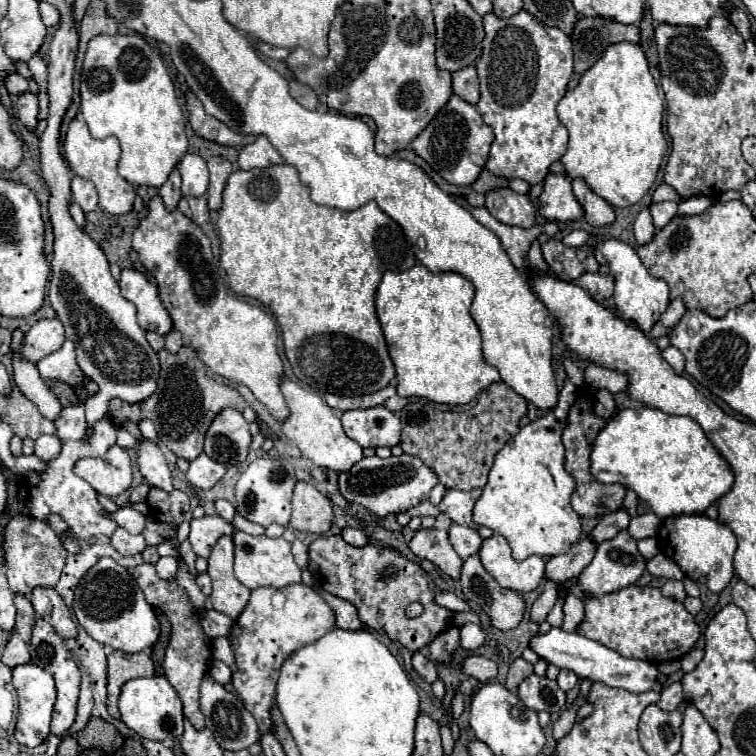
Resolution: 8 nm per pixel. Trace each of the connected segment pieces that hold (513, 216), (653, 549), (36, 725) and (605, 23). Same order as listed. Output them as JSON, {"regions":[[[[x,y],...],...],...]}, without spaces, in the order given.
{"regions":[[[[496,188],[486,194],[486,210],[500,222],[520,228],[534,224],[534,206],[526,194],[512,192],[510,188]]],[[[644,538],[644,540],[640,540],[640,554],[642,554],[646,560],[654,558],[654,556],[658,554],[658,544],[656,544],[656,540],[654,540],[654,538]]],[[[24,664],[12,670],[12,682],[18,692],[18,720],[16,720],[14,736],[20,744],[34,748],[42,744],[46,736],[50,734],[50,716],[52,716],[52,708],[56,702],[54,678],[36,664]]],[[[580,18],[572,32],[574,44],[574,74],[568,82],[570,88],[576,88],[582,74],[590,70],[604,50],[610,44],[618,42],[632,42],[638,44],[638,26],[624,26],[614,20],[606,18]]]]}

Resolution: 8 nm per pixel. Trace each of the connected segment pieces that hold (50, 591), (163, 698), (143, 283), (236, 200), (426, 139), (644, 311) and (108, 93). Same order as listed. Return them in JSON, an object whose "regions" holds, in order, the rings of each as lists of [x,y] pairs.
{"regions":[[[[36,588],[36,590],[32,590],[30,602],[36,610],[36,616],[50,622],[54,626],[54,630],[64,640],[76,638],[76,624],[72,620],[72,612],[54,588]]],[[[164,676],[152,678],[134,678],[122,686],[122,694],[118,700],[118,708],[122,714],[122,722],[132,728],[138,736],[158,742],[172,742],[182,736],[184,716],[182,716],[182,702],[176,690]]],[[[122,270],[120,290],[126,300],[130,300],[138,310],[138,324],[142,330],[152,330],[166,336],[172,330],[172,320],[160,302],[158,288],[146,280],[138,270]]],[[[288,164],[248,172],[236,170],[224,188],[218,234],[220,266],[226,270],[230,288],[238,296],[256,298],[272,310],[282,328],[286,358],[300,382],[318,392],[356,396],[378,392],[394,380],[396,368],[382,336],[374,296],[386,270],[404,272],[416,264],[416,258],[412,242],[376,202],[368,202],[354,212],[314,204],[308,186],[300,182],[296,168]]],[[[454,94],[446,102],[446,106],[438,110],[432,122],[416,136],[416,140],[412,142],[412,150],[420,158],[424,158],[430,164],[430,168],[436,170],[446,182],[470,186],[478,178],[488,160],[492,140],[492,128],[484,124],[476,106],[464,102],[460,96]]],[[[606,240],[596,246],[594,252],[596,260],[604,266],[610,268],[610,274],[614,278],[614,302],[618,304],[618,310],[626,322],[636,324],[644,334],[650,334],[654,324],[660,320],[660,316],[668,310],[670,306],[670,290],[668,284],[662,278],[650,276],[646,266],[640,262],[636,248],[618,242],[618,240]]],[[[100,34],[90,40],[88,52],[84,58],[82,80],[80,80],[80,98],[82,98],[82,116],[90,128],[92,138],[116,136],[122,146],[122,156],[118,162],[118,174],[130,184],[160,188],[170,172],[178,166],[182,156],[188,150],[188,136],[184,130],[184,112],[174,92],[172,78],[166,72],[166,66],[158,54],[154,54],[148,42],[140,34],[128,36],[106,36]]]]}

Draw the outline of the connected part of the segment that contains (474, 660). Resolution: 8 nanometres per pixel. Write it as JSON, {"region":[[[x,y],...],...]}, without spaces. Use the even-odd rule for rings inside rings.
{"region":[[[470,654],[464,658],[462,662],[462,672],[466,676],[472,676],[480,682],[486,682],[486,680],[492,680],[496,676],[496,664],[484,656],[476,656],[476,654]]]}

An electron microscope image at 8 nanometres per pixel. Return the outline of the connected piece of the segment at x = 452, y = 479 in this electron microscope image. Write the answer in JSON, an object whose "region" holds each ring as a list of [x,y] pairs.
{"region":[[[496,382],[480,392],[478,404],[468,410],[468,440],[466,440],[466,412],[436,410],[428,404],[408,404],[400,412],[402,440],[406,454],[420,458],[438,474],[440,484],[448,490],[484,488],[488,472],[498,450],[520,430],[518,422],[526,414],[526,400],[520,398],[504,382]]]}

